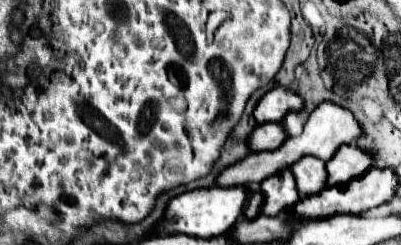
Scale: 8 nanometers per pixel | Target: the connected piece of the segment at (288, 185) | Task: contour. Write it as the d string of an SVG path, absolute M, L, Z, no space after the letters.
M283 168L277 174L265 178L261 182L261 190L265 192L265 208L261 208L261 214L267 214L267 216L285 212L293 208L293 204L299 200L295 176L289 168Z

